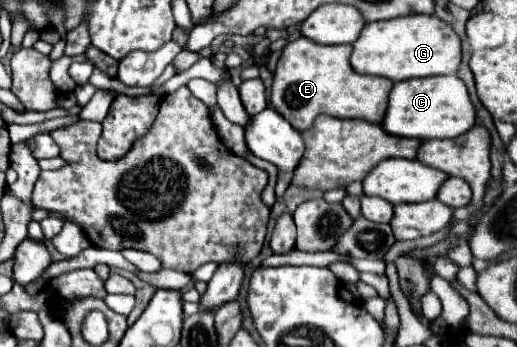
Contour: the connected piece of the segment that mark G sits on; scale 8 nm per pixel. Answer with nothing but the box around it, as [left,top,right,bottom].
[350,16,460,82]

